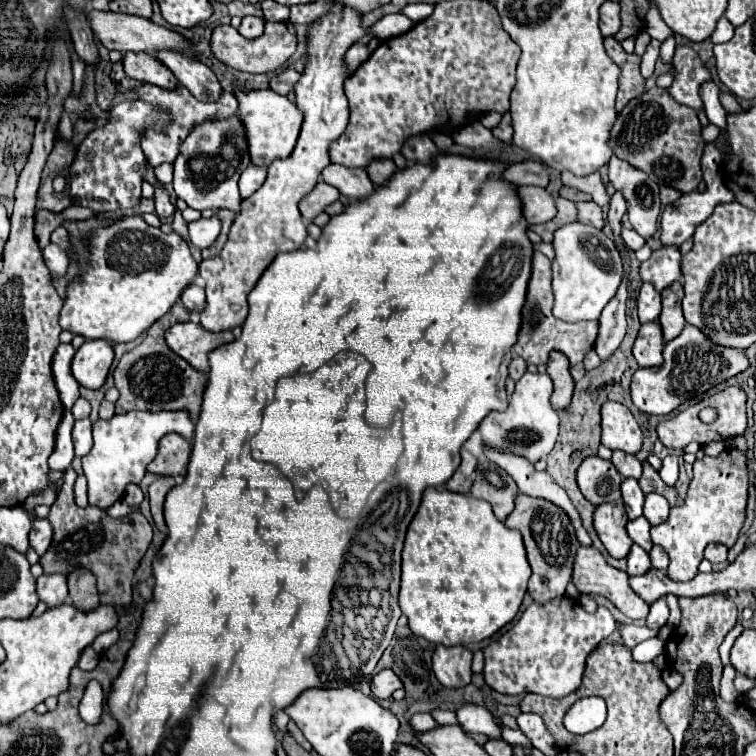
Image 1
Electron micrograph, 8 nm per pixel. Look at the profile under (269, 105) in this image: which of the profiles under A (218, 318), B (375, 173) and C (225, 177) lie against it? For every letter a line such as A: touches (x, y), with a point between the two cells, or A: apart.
A: touches (297, 138)
B: apart
C: touches (245, 137)

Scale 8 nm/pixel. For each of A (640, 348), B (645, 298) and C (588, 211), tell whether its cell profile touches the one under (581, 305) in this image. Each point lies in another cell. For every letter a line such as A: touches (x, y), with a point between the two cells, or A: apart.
A: apart
B: apart
C: touches (589, 224)

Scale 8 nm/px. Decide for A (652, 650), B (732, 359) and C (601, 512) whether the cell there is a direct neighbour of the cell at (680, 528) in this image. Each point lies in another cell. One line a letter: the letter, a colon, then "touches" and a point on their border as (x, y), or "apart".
A: apart
B: apart
C: apart

